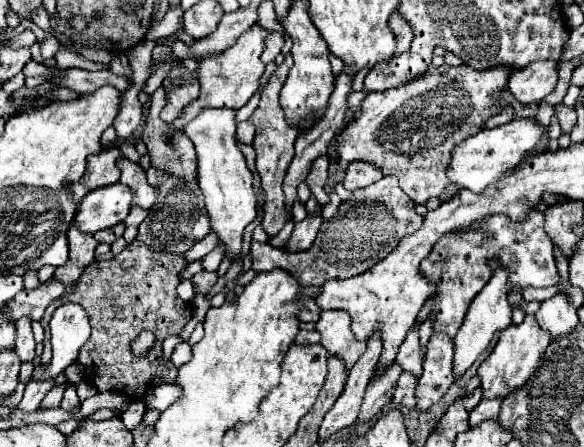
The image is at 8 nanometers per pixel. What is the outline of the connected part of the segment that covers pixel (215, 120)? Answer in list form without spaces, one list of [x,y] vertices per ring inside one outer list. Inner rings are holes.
[[[207,108],[193,122],[187,124],[185,134],[191,138],[199,158],[199,188],[205,196],[205,210],[211,220],[211,232],[217,234],[219,246],[225,248],[223,256],[231,262],[241,258],[243,230],[249,222],[255,220],[255,194],[253,194],[253,176],[245,164],[245,156],[237,144],[237,124],[235,110],[227,108]]]

